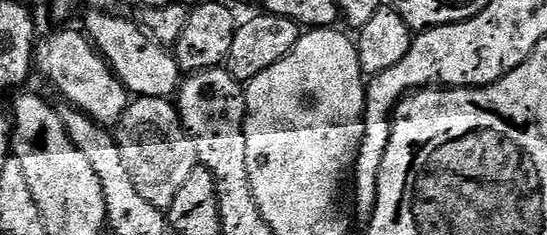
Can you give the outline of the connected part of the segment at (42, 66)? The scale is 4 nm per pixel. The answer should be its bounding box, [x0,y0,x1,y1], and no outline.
[34,30,130,125]

